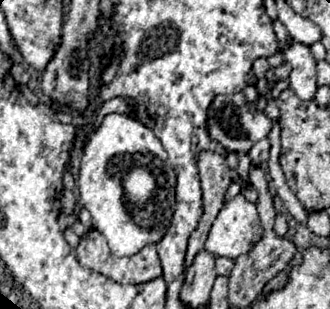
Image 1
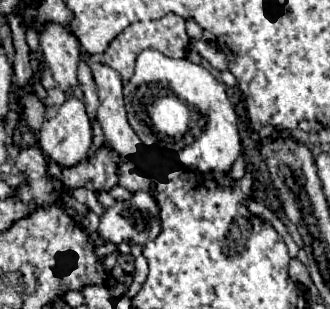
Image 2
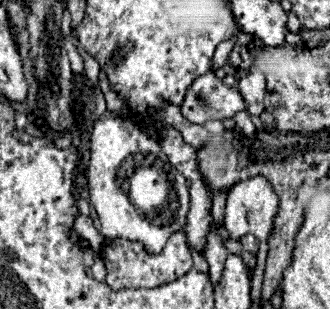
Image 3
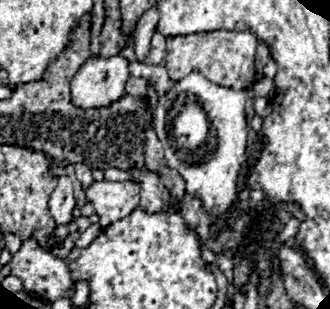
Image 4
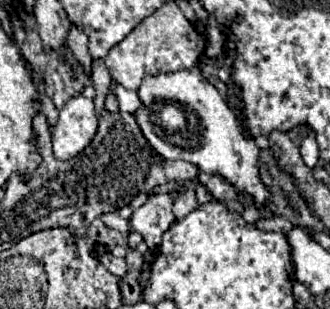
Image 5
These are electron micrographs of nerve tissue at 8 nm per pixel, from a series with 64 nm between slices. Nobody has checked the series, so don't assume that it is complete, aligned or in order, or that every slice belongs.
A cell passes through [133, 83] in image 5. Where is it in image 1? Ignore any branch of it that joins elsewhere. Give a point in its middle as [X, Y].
[93, 251]

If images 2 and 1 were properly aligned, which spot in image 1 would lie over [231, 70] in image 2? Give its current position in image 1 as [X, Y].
[62, 186]

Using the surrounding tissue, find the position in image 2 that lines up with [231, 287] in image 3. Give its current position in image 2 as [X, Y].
[61, 49]

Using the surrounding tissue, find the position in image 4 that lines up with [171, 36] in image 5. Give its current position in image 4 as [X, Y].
[235, 59]

